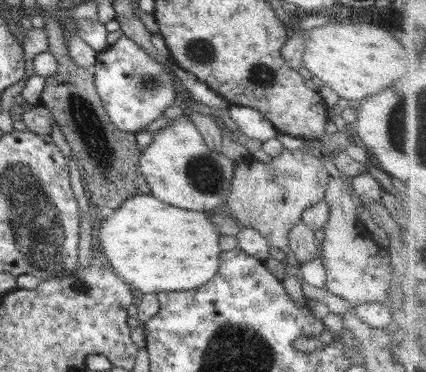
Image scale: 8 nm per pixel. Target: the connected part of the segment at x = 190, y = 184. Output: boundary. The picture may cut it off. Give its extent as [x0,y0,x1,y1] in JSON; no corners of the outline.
[138,113,236,213]

